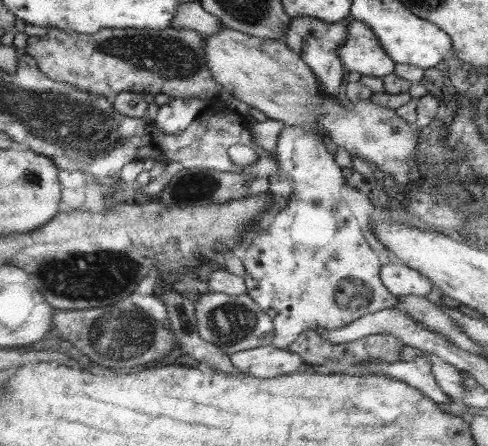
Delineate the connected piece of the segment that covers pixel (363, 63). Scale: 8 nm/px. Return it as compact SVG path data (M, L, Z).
M352 16L347 24L346 40L337 55L346 70L364 76L384 77L395 69L395 62L386 54L371 28Z

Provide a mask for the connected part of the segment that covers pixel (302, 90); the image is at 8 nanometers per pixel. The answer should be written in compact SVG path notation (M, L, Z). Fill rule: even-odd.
M222 27L221 31L218 31L213 35L205 35L203 38L203 51L206 55L207 67L210 69L213 79L218 82L218 84L222 85L224 94L234 96L238 100L246 102L246 104L251 106L251 108L255 108L256 110L263 112L268 118L272 118L272 120L280 120L280 122L283 122L285 125L312 127L317 131L322 131L325 136L330 136L330 138L332 138L331 140L333 142L333 146L346 149L351 156L356 155L357 157L362 157L364 162L372 162L372 164L375 164L377 168L380 168L388 174L389 183L399 183L404 185L407 182L406 178L410 178L410 174L412 174L412 172L419 170L419 165L416 165L414 160L416 160L415 152L419 144L418 133L420 132L420 128L414 124L406 122L403 118L400 118L396 114L395 110L386 108L385 106L380 106L379 104L374 104L369 99L351 102L346 101L343 98L334 100L331 96L323 94L323 92L321 92L321 86L319 86L319 82L317 81L317 76L311 71L311 68L300 58L300 56L298 56L298 54L296 54L291 48L288 48L288 45L284 42L284 40L278 41L270 40L269 38L258 38L257 36L250 36L231 28Z

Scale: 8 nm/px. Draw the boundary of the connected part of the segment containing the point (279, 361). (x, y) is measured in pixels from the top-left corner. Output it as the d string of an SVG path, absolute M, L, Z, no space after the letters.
M273 345L236 352L230 355L230 362L240 373L260 378L299 373L300 369L303 373L304 367L308 365L302 361L300 355L275 348Z

